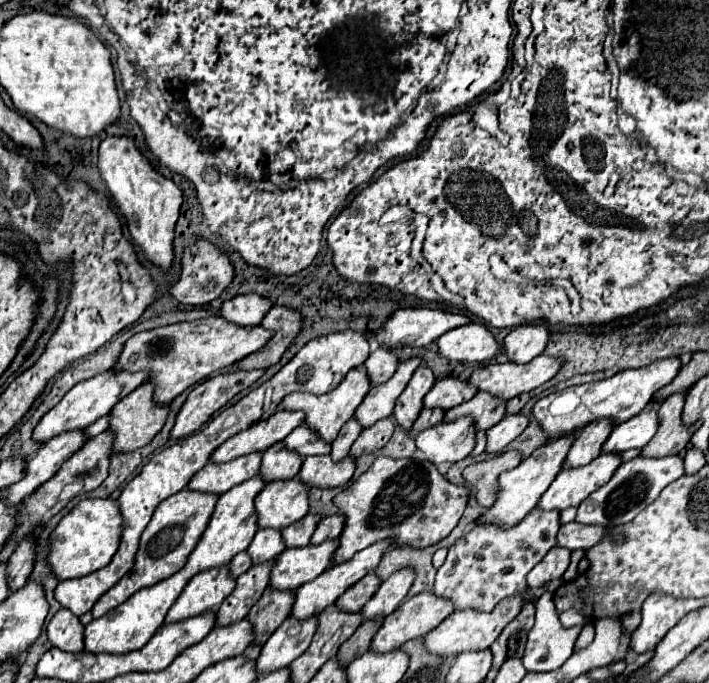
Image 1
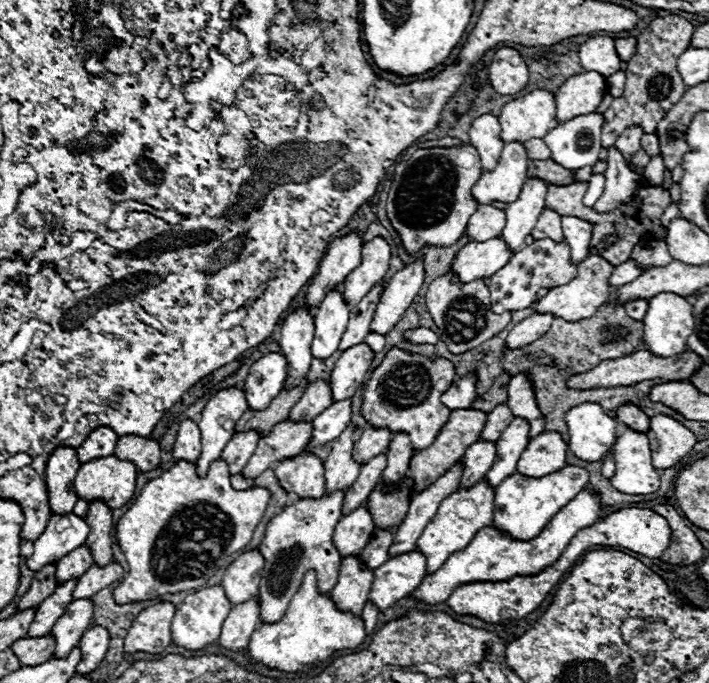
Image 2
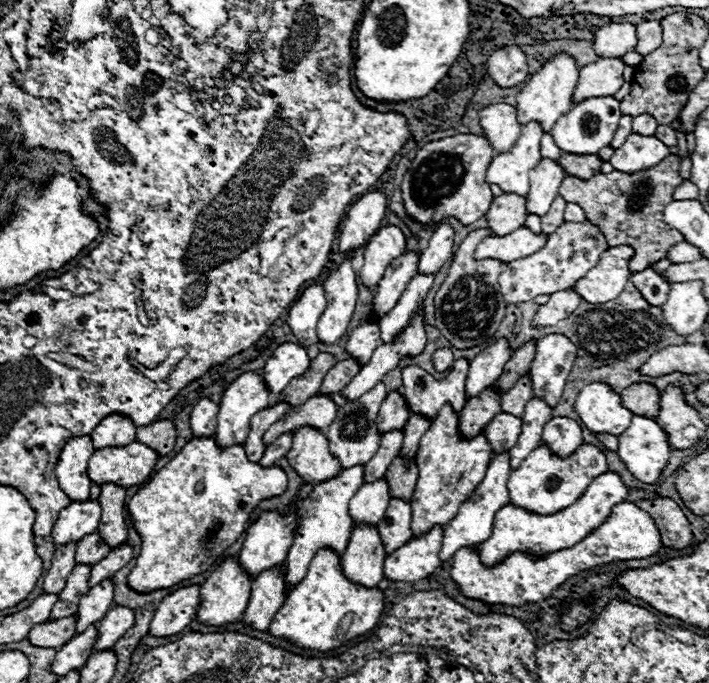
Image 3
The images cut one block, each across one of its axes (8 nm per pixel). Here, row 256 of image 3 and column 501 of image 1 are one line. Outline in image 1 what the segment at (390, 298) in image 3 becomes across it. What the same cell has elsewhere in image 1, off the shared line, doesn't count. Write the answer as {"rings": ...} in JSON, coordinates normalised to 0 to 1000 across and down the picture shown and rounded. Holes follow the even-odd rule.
{"rings":[[[674,574],[666,586],[652,589],[649,594],[629,603],[629,615],[649,609],[666,609],[671,630],[688,630],[702,621],[714,606],[714,586],[700,583],[688,574]]]}

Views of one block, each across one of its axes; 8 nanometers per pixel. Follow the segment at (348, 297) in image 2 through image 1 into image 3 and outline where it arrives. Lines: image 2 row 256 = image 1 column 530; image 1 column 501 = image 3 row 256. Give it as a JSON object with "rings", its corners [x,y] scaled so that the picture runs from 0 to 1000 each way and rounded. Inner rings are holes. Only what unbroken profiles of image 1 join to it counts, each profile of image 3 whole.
{"rings":[[[539,331],[519,354],[513,369],[513,389],[508,395],[508,410],[519,422],[530,422],[530,416],[539,410],[542,395],[547,387],[573,369],[573,346],[561,331]]]}

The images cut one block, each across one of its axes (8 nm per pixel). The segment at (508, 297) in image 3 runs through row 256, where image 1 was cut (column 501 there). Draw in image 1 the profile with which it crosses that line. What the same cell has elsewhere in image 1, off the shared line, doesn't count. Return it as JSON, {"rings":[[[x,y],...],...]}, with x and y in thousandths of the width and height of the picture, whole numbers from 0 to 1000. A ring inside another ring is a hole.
{"rings":[[[787,747],[745,750],[728,770],[711,773],[702,767],[669,767],[663,779],[646,788],[629,814],[629,823],[615,840],[612,867],[621,876],[635,876],[646,893],[677,890],[694,893],[705,878],[742,861],[745,837],[784,799],[784,782],[790,773]]]}

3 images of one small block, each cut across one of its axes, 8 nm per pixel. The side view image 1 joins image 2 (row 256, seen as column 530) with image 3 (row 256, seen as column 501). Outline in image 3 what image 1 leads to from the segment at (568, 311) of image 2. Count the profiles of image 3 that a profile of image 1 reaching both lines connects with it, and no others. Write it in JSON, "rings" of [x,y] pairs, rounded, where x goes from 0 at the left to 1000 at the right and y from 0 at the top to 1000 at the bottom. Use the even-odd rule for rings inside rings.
{"rings":[[[869,360],[858,363],[849,372],[849,381],[821,407],[810,422],[815,430],[835,445],[866,439],[886,416],[891,398],[889,398],[889,378],[894,375],[894,366],[889,360]]]}

